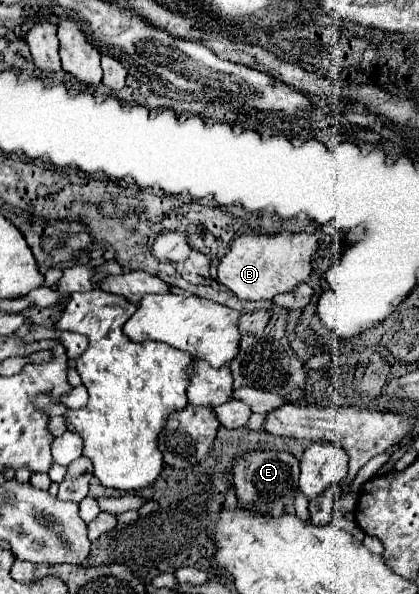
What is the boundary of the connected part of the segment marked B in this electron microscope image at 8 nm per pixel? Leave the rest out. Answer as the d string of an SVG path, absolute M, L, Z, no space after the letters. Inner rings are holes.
M318 232L242 234L230 242L228 254L218 264L218 280L242 300L272 300L276 294L292 292L312 272L312 258L318 250Z

